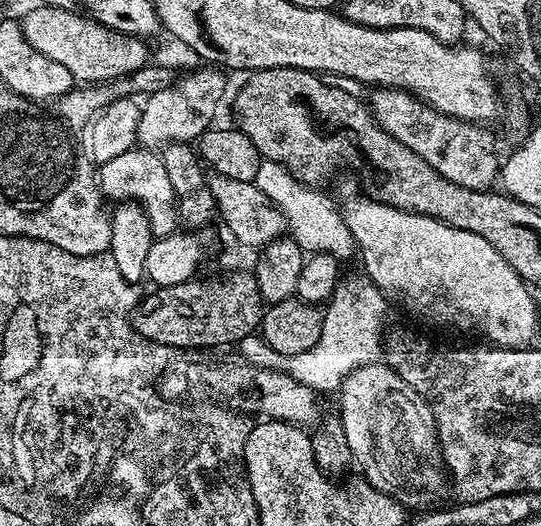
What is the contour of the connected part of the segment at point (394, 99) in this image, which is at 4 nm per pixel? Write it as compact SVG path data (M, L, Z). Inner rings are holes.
M377 88L372 91L371 109L373 118L383 129L391 132L399 144L407 144L411 152L423 156L439 176L447 176L451 184L459 184L472 190L488 190L498 181L499 158L493 155L489 134L484 125L464 122L421 102L405 90Z

